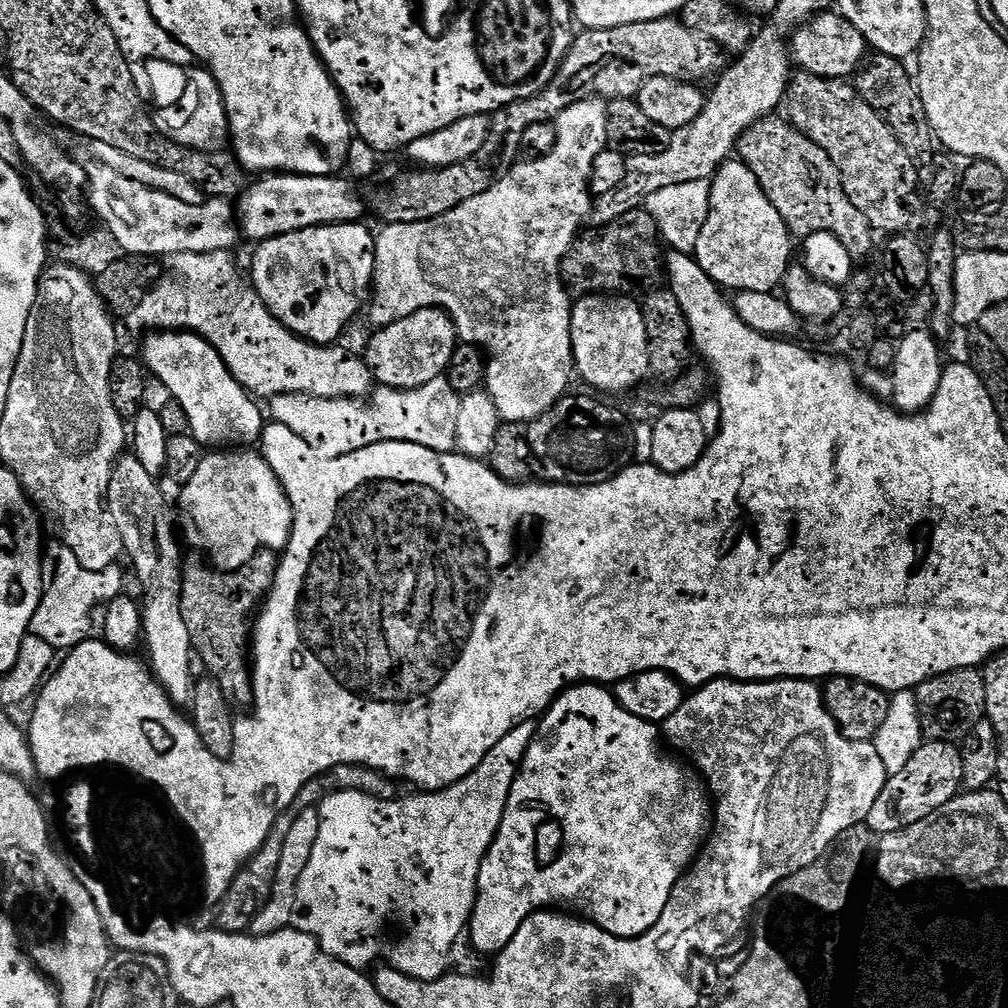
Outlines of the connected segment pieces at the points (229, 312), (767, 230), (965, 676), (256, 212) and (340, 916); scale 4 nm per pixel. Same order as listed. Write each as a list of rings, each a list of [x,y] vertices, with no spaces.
[[[231,251],[206,254],[178,254],[167,261],[167,278],[161,279],[145,292],[142,302],[128,313],[126,320],[136,328],[147,330],[179,330],[194,332],[215,346],[224,364],[232,369],[243,388],[249,393],[261,392],[265,398],[281,396],[287,392],[300,392],[303,396],[317,396],[323,400],[355,400],[373,391],[374,381],[363,355],[347,352],[341,346],[321,346],[303,339],[280,324],[262,302],[262,298],[247,279],[240,277],[240,268]]]
[[[729,158],[716,170],[711,181],[710,210],[706,214],[706,222],[702,226],[702,234],[698,234],[698,246],[694,253],[696,261],[710,274],[710,278],[721,289],[738,292],[776,292],[783,285],[784,275],[793,263],[793,237],[788,231],[786,222],[778,210],[766,198],[758,178],[744,165],[739,158]]]
[[[959,668],[941,676],[933,676],[926,683],[918,685],[914,691],[918,702],[920,730],[925,741],[963,742],[970,730],[974,730],[974,726],[985,719],[986,682],[983,671]]]
[[[273,172],[259,177],[257,182],[249,183],[248,187],[238,197],[238,228],[255,242],[273,240],[275,236],[285,236],[301,232],[307,228],[321,228],[327,224],[351,224],[361,219],[364,204],[358,193],[352,189],[353,181],[339,180],[339,175],[330,176],[297,176],[294,172]]]
[[[529,722],[527,724],[519,724],[515,730],[510,734],[506,734],[506,738],[502,738],[502,742],[498,742],[498,746],[494,746],[494,750],[490,750],[490,754],[486,754],[484,761],[469,774],[466,778],[462,778],[456,784],[451,784],[449,788],[443,790],[428,790],[423,794],[416,794],[420,796],[408,796],[403,800],[403,798],[397,798],[395,800],[383,800],[382,798],[370,798],[370,794],[358,794],[357,792],[332,792],[329,796],[324,797],[318,805],[318,811],[320,814],[320,825],[318,826],[318,842],[314,842],[314,850],[310,850],[310,862],[306,862],[306,870],[302,870],[302,874],[298,878],[296,883],[296,907],[298,909],[296,914],[296,919],[294,921],[295,927],[299,931],[310,934],[314,939],[320,942],[320,948],[326,954],[330,954],[335,960],[341,960],[344,964],[349,964],[352,968],[359,968],[361,970],[367,969],[367,964],[375,965],[380,955],[383,954],[389,965],[398,969],[402,974],[407,976],[413,976],[415,980],[438,980],[441,976],[445,975],[449,971],[448,959],[452,956],[452,947],[456,944],[456,939],[460,935],[465,935],[466,929],[469,927],[472,918],[472,908],[476,904],[476,883],[478,882],[478,874],[480,873],[480,867],[484,861],[484,855],[488,853],[488,847],[491,846],[492,841],[496,839],[496,831],[500,829],[500,823],[504,817],[504,811],[508,805],[508,799],[512,793],[512,784],[516,780],[516,774],[519,769],[521,762],[524,760],[524,756],[528,753],[528,747],[532,745],[532,740],[536,736],[537,725],[535,723]]]

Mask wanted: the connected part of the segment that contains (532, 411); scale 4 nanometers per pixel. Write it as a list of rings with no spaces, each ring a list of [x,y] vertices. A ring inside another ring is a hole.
[[[589,98],[570,106],[554,121],[556,126],[556,145],[550,154],[539,158],[528,158],[517,162],[498,183],[490,186],[486,194],[478,194],[478,198],[470,198],[470,202],[462,202],[454,210],[442,214],[438,218],[430,218],[426,222],[406,222],[405,224],[384,224],[376,238],[376,269],[372,275],[372,320],[377,329],[396,324],[402,318],[410,318],[423,308],[440,308],[451,316],[456,324],[457,337],[465,344],[473,344],[486,357],[486,391],[492,397],[494,406],[500,414],[501,421],[527,426],[539,416],[544,416],[557,402],[569,395],[574,379],[574,361],[571,344],[571,314],[573,297],[564,283],[562,265],[572,243],[581,235],[582,229],[589,223],[594,207],[592,183],[592,167],[608,147],[608,104],[600,98]]]

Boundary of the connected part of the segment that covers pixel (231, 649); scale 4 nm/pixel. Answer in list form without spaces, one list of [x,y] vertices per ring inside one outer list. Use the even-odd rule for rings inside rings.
[[[264,550],[257,559],[234,573],[208,570],[204,581],[188,578],[184,582],[184,621],[190,630],[195,655],[199,663],[201,660],[212,671],[209,672],[211,679],[222,681],[224,691],[237,705],[252,700],[250,637],[254,632],[254,613],[275,587],[279,569],[280,556]]]

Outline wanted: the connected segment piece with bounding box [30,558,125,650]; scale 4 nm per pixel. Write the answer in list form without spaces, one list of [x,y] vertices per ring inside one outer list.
[[[75,558],[60,560],[56,564],[56,577],[51,577],[40,609],[34,614],[31,635],[50,642],[50,646],[57,650],[71,650],[77,648],[82,641],[89,639],[92,632],[92,615],[96,607],[107,605],[109,600],[115,600],[125,591],[124,572],[120,566],[113,566],[95,572],[86,570]]]

